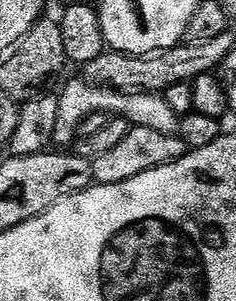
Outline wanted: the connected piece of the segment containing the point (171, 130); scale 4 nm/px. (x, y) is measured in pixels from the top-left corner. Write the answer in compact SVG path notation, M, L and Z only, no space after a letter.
M83 77L78 78L69 80L63 91L58 92L57 126L53 128L53 143L56 148L70 148L79 134L79 122L98 111L106 111L108 116L126 119L137 127L154 129L156 133L178 135L181 117L173 113L173 109L169 109L162 94L150 91L117 91L113 87L92 83Z

